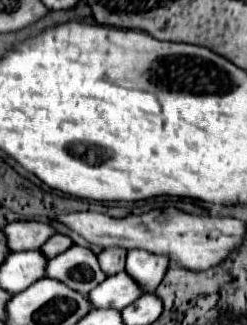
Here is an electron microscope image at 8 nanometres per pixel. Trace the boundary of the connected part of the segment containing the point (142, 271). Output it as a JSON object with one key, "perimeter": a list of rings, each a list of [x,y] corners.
{"perimeter":[[[129,250],[125,272],[141,286],[143,294],[153,294],[167,272],[167,258],[147,250]]]}

